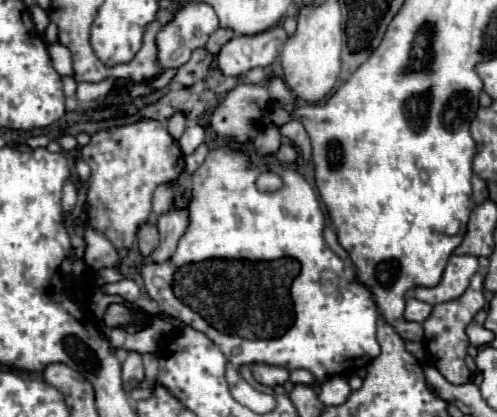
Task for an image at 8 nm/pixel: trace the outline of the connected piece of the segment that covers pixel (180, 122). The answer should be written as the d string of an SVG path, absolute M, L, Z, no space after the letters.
M175 114L175 116L169 120L169 124L167 124L167 130L171 132L171 136L173 136L175 140L179 140L179 136L183 134L185 128L187 128L187 118L185 118L183 114Z

